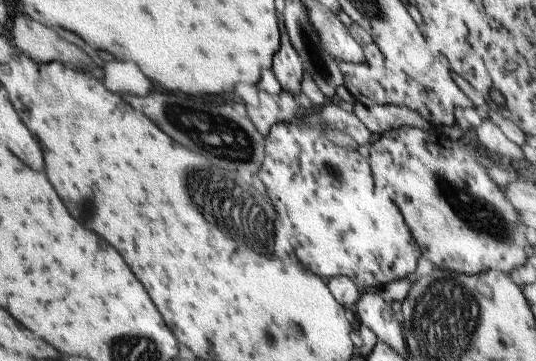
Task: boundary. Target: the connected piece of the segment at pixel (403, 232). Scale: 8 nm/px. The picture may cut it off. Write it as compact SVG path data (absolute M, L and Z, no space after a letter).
M300 120L281 122L266 135L265 155L259 177L267 187L275 209L281 209L281 231L287 235L287 239L291 239L297 257L301 257L301 261L305 261L313 273L321 273L321 277L343 275L352 279L361 292L367 287L387 285L391 281L404 280L413 275L421 253L418 243L413 241L412 233L403 223L404 217L401 217L391 199L379 197L381 189L374 184L367 159L361 157L355 149L333 147L333 144L319 128L311 128Z

